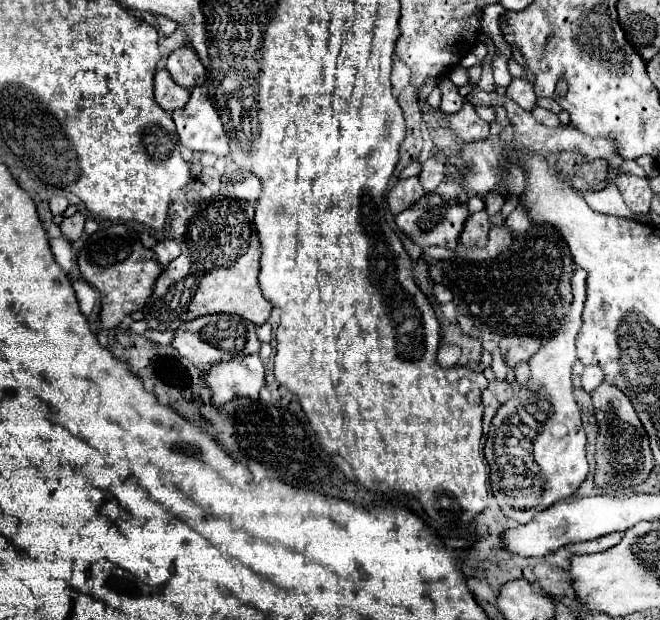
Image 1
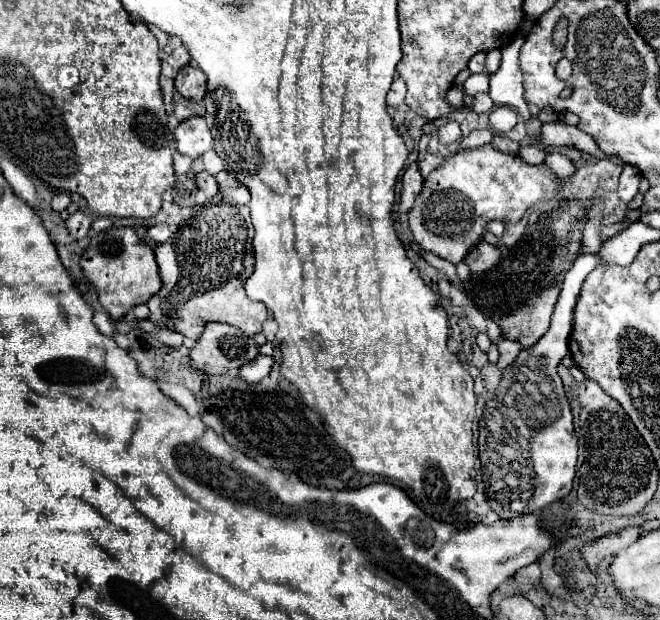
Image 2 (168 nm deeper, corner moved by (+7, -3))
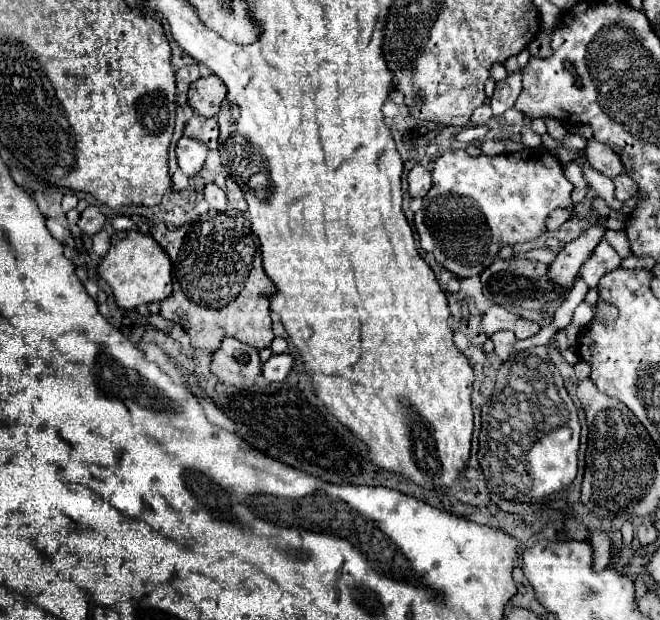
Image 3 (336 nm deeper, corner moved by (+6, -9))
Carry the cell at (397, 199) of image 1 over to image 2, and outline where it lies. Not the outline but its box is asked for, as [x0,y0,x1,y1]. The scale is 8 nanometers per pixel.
[398,163,424,213]

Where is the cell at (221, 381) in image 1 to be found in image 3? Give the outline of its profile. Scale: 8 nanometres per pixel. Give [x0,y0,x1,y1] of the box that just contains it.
[263,353,293,381]

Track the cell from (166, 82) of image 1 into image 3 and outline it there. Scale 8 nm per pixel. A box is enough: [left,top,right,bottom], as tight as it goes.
[183,115,219,151]

